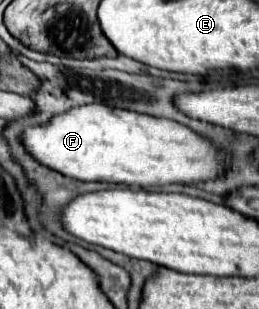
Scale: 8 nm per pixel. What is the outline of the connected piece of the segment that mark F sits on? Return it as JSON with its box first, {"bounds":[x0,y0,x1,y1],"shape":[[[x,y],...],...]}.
{"bounds":[20,103,224,187],"shape":[[[100,103],[56,113],[48,123],[36,129],[24,129],[20,133],[20,143],[40,165],[78,181],[154,187],[214,179],[224,169],[218,149],[192,129],[176,121],[114,109]]]}

